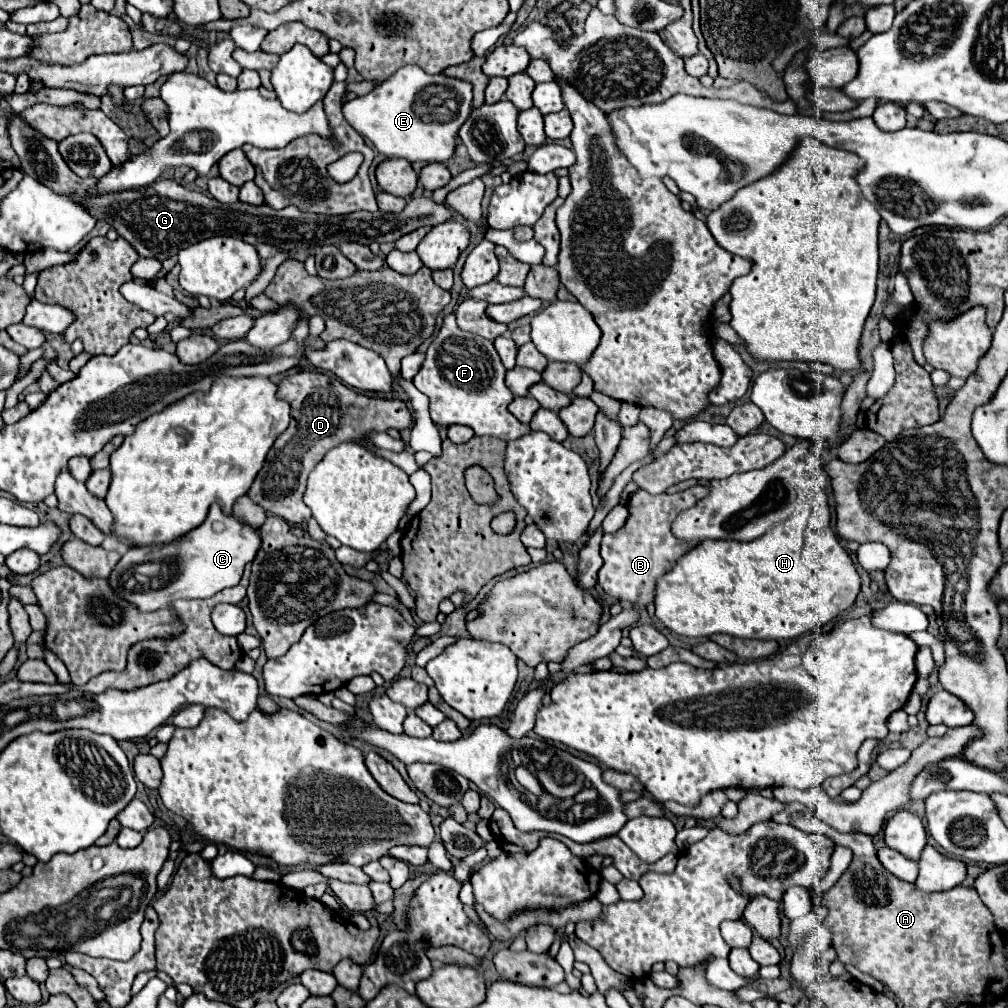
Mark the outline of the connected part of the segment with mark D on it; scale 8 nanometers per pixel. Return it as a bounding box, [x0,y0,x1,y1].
[248,370,412,526]

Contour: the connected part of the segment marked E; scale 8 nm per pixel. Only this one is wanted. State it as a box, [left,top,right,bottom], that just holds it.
[344,64,472,162]

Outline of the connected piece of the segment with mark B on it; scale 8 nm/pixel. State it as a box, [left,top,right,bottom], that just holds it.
[598,486,708,606]

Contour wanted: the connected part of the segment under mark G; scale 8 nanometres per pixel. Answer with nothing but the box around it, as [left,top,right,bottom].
[86,180,452,260]

